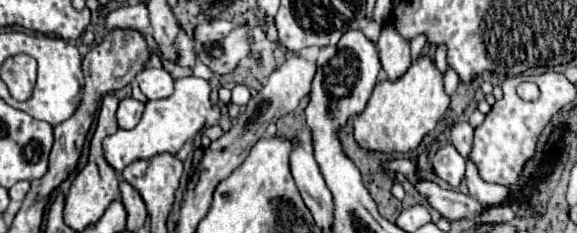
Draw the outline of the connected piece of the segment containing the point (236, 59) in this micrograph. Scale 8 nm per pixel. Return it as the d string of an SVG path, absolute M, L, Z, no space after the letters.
M238 25L230 35L226 35L220 41L222 47L222 57L214 59L208 51L198 51L198 59L208 65L214 73L218 75L226 75L232 73L236 69L236 65L240 63L240 59L244 59L246 55L250 55L250 27L248 25Z

